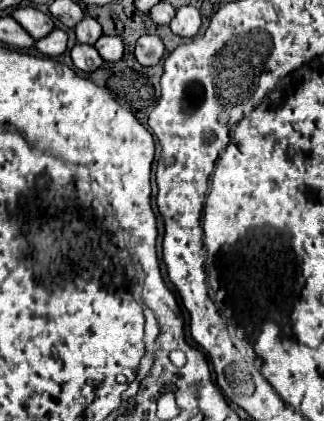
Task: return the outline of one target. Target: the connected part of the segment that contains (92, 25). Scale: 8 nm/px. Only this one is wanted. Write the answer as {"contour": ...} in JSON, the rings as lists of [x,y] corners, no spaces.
{"contour":[[[85,16],[85,18],[75,26],[75,34],[77,34],[77,42],[93,46],[103,32],[101,32],[101,24],[99,24],[95,18]]]}

